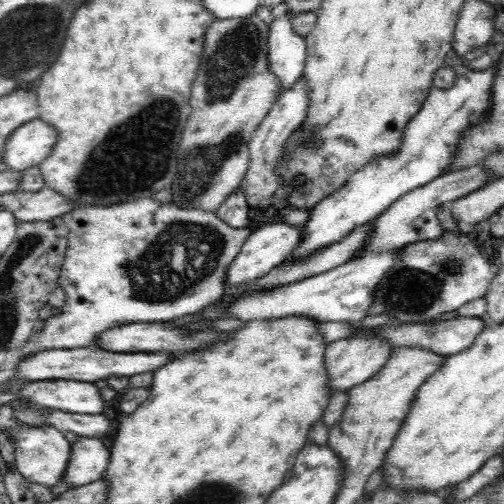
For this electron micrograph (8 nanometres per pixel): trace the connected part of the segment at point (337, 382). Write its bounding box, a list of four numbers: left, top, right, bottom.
[325,328,393,394]

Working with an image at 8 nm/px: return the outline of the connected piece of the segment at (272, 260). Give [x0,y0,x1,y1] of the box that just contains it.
[225,223,306,288]

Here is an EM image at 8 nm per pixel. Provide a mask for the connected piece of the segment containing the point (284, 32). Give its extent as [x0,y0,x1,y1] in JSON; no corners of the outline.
[265,10,306,91]

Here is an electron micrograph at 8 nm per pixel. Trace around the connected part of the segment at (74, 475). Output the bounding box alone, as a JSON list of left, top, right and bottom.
[62,436,109,489]

